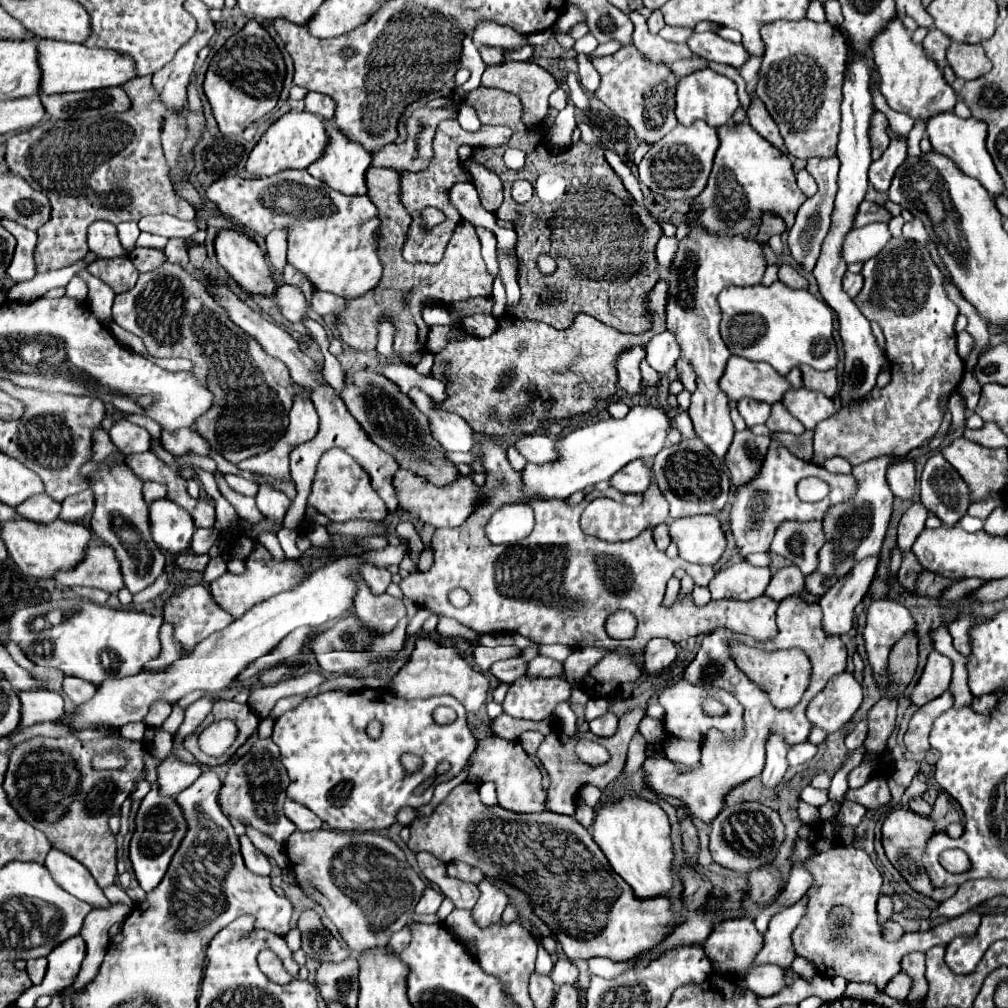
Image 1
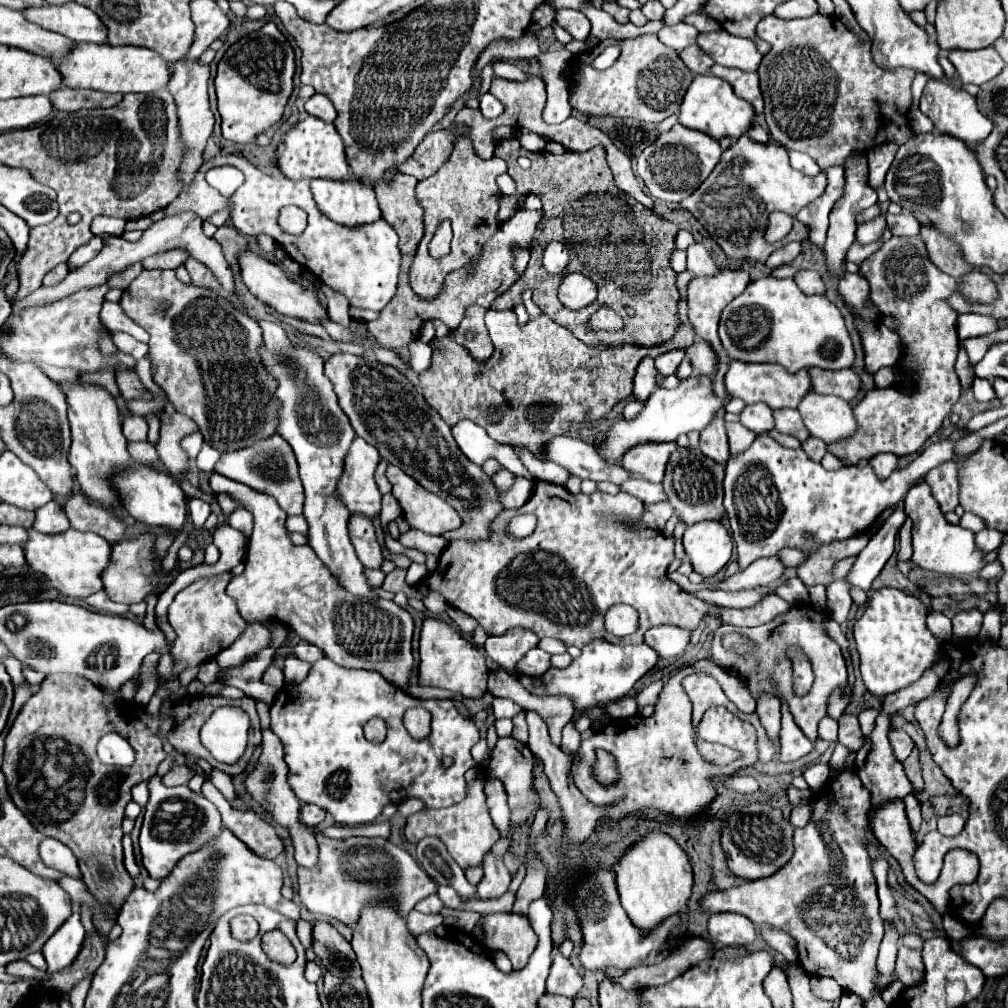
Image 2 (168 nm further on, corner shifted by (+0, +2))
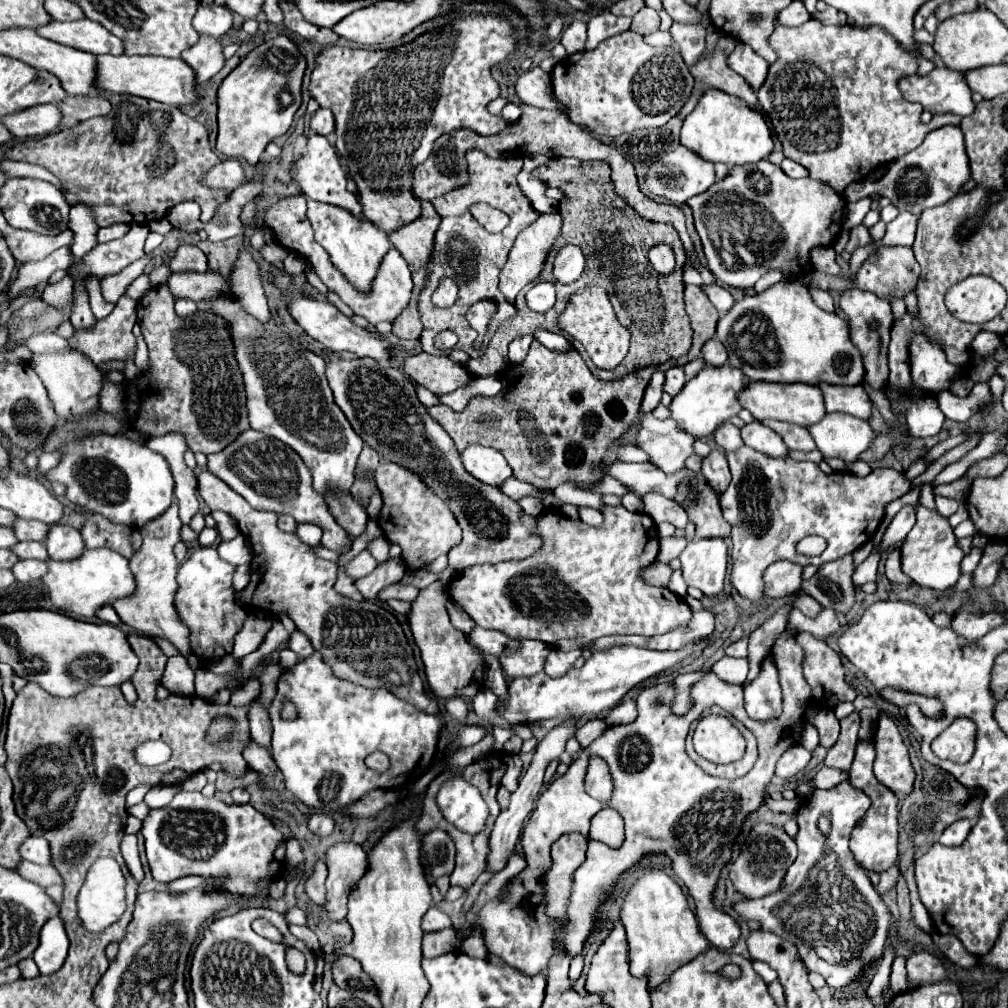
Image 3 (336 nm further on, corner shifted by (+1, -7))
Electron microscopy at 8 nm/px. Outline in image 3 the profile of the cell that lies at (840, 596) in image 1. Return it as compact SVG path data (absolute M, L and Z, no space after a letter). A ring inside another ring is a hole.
M908 504L894 516L890 526L886 528L882 544L878 548L878 554L884 554L886 550L890 550L890 546L902 542L904 536L912 530L912 524L914 524L914 510L912 510L912 504Z

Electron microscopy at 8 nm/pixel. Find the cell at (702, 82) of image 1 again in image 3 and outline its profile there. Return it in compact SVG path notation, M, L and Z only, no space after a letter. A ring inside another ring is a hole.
M706 88L696 108L686 116L680 132L680 142L710 162L724 162L728 168L736 164L750 164L766 158L772 152L772 138L762 114L748 108L744 100Z

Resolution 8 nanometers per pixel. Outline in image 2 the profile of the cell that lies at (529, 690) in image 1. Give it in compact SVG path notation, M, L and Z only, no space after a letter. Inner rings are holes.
M519 713L513 717L515 729L513 729L513 737L521 743L527 743L527 721L525 721L525 713Z

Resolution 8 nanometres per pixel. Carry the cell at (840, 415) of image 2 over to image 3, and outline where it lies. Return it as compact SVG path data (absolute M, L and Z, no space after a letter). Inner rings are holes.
M844 412L824 414L824 418L808 426L818 450L824 458L840 458L854 462L872 444L874 430L866 420Z

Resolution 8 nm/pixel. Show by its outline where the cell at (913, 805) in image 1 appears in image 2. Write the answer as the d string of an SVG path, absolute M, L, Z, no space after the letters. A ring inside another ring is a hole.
M961 815L939 817L939 833L941 833L941 835L949 835L949 837L953 837L953 835L961 833L963 825L965 825L965 819L963 819Z

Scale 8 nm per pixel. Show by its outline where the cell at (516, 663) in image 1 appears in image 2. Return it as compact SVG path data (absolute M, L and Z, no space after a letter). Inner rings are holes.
M531 649L519 663L517 663L517 671L519 673L527 673L527 675L541 675L545 673L551 663L549 663L551 655L545 653L543 649Z

